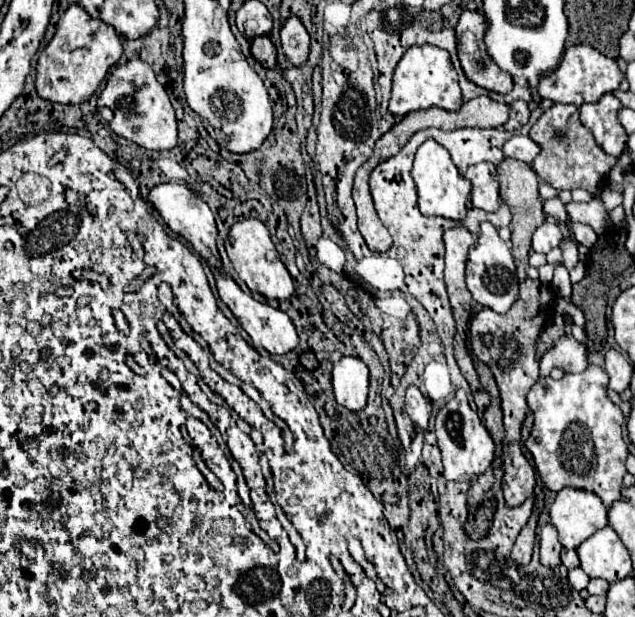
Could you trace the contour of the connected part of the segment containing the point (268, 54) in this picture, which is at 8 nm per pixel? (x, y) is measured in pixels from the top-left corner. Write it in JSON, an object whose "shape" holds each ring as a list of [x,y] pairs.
{"shape":[[[257,37],[251,41],[251,53],[265,69],[273,69],[277,65],[277,51],[269,37]]]}

